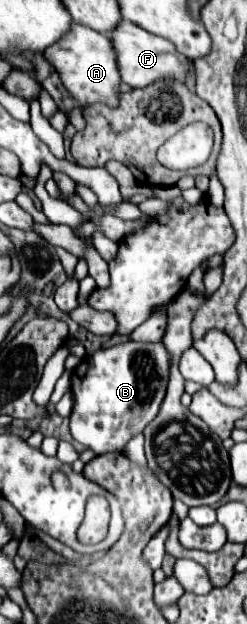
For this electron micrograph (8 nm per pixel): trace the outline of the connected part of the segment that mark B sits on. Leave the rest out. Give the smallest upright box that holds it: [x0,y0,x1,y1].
[69,340,167,454]

